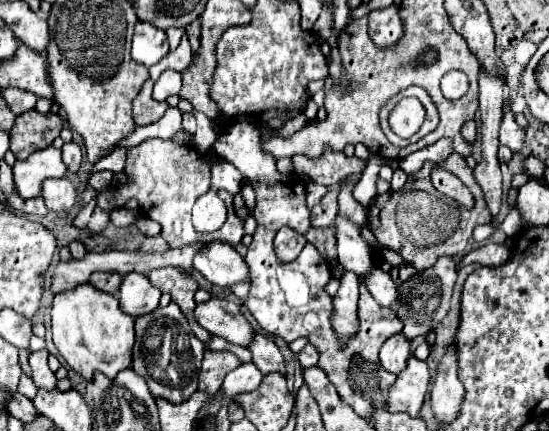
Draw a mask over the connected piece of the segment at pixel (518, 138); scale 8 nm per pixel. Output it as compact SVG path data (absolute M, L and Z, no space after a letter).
M505 104L503 108L503 122L501 122L501 132L499 132L499 140L503 146L507 146L511 152L521 152L521 148L525 146L525 130L521 126L517 126L513 112L509 110L509 106Z

